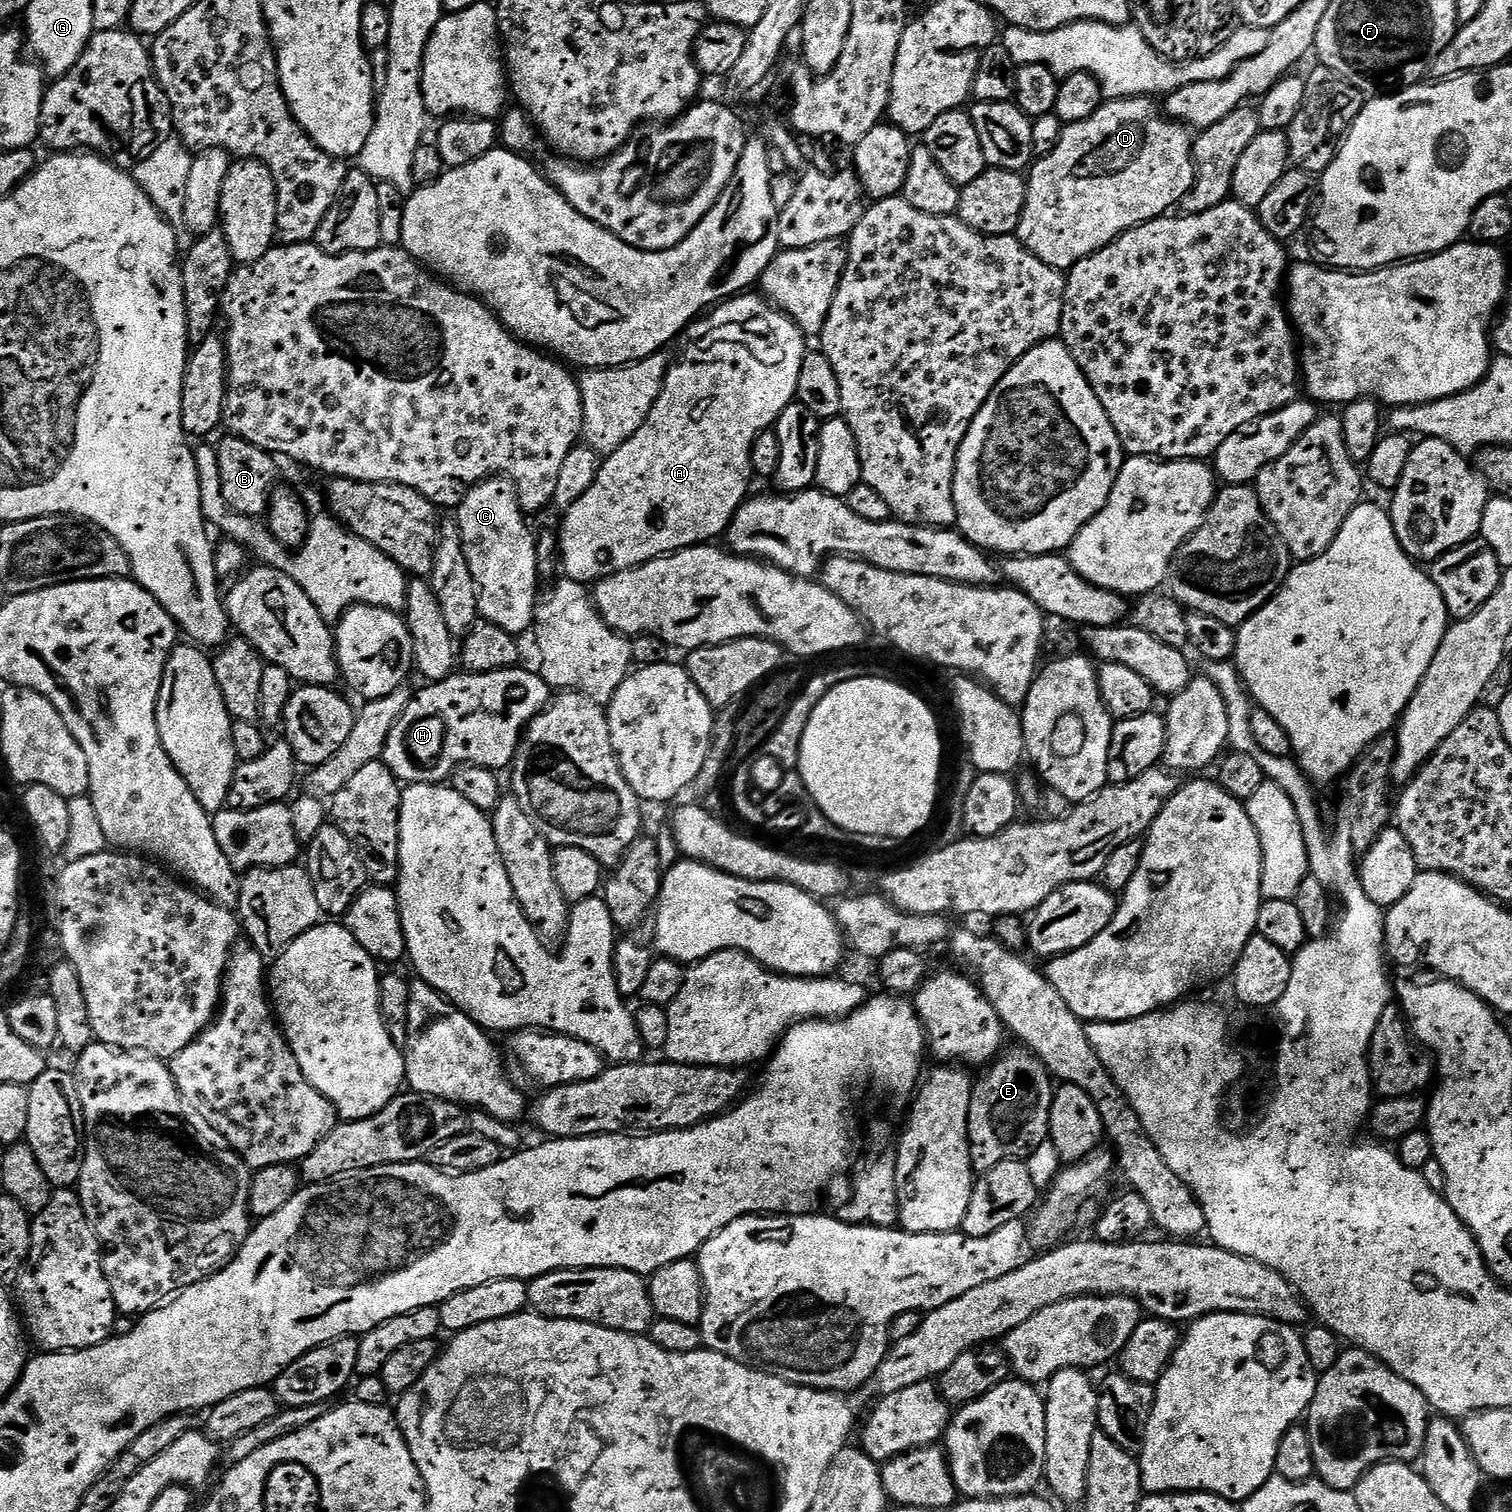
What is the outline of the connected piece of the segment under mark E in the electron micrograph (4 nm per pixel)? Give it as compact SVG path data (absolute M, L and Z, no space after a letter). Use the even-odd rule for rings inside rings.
M1023 1046L1015 1047L1012 1049L1009 1047L1003 1054L997 1056L983 1073L985 1076L981 1080L977 1079L972 1085L970 1114L968 1115L968 1145L972 1171L976 1174L998 1166L998 1162L1027 1158L1032 1155L1035 1148L1042 1146L1044 1140L1049 1139L1050 1114L1048 1111L1052 1108L1054 1077L1033 1052Z

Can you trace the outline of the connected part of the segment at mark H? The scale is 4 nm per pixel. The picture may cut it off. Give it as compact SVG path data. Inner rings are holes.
M525 666L503 668L493 672L461 671L445 680L425 683L424 689L408 701L402 718L394 722L394 730L386 738L384 764L401 785L438 784L447 781L462 764L477 764L493 770L507 769L516 757L524 729L538 713L543 712L553 699L553 689L541 678L539 671Z

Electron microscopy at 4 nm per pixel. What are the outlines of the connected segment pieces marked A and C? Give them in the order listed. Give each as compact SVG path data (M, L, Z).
M741 294L731 297L719 306L713 307L707 314L688 325L679 337L680 353L676 360L671 361L668 373L664 376L664 385L642 426L622 446L618 446L616 452L609 452L603 457L598 478L594 478L594 486L578 498L563 513L564 521L558 525L559 551L558 560L562 565L562 572L567 579L576 580L585 586L593 582L599 582L605 576L614 572L625 572L627 568L637 568L639 564L645 564L651 560L657 560L660 556L671 556L673 552L681 552L683 548L694 548L707 545L715 536L723 537L728 530L728 523L734 518L734 514L740 509L741 504L749 499L748 476L753 475L752 447L758 438L758 434L769 431L775 425L776 420L786 410L786 406L796 400L798 390L798 370L802 370L802 362L806 351L806 337L800 327L789 316L777 310L763 295Z
M489 478L468 489L454 519L460 526L466 562L480 599L479 615L487 623L519 637L533 627L538 607L536 596L536 537L528 529L526 513L516 497L516 488L507 478Z

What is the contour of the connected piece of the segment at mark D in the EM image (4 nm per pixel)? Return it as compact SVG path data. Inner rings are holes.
M1153 97L1108 100L1090 118L1064 125L1058 146L1031 165L1026 206L1015 235L1046 266L1070 270L1087 256L1114 243L1124 232L1171 213L1175 209L1172 207L1183 201L1196 181L1193 143L1193 133L1180 121L1169 118Z

